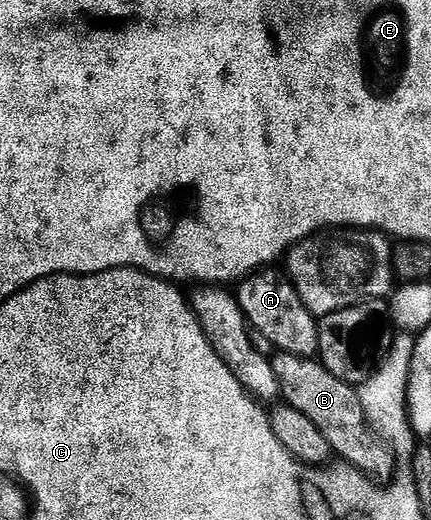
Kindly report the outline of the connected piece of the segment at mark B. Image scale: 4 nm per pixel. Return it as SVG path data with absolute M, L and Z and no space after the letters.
M276 352L271 357L271 366L279 380L282 400L301 411L301 415L306 415L317 426L317 431L329 439L332 454L340 462L360 469L367 477L379 481L392 476L397 467L397 459L368 425L356 386L337 379L337 375L333 375L318 360L309 357Z

